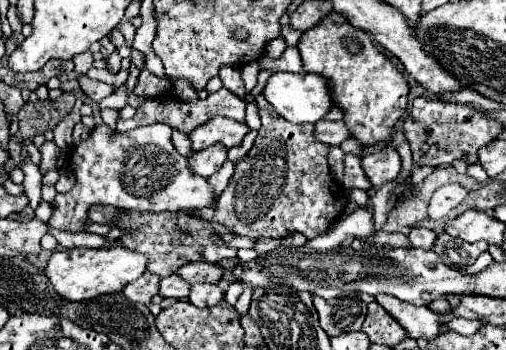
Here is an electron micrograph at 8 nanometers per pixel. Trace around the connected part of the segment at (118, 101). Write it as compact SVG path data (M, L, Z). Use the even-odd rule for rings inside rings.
M120 88L120 90L118 90L118 92L114 92L112 96L104 98L104 100L98 104L98 108L100 108L100 112L102 112L104 108L120 110L120 108L124 108L124 106L126 106L126 100L128 100L128 94L126 94L126 90L124 90L124 88Z

